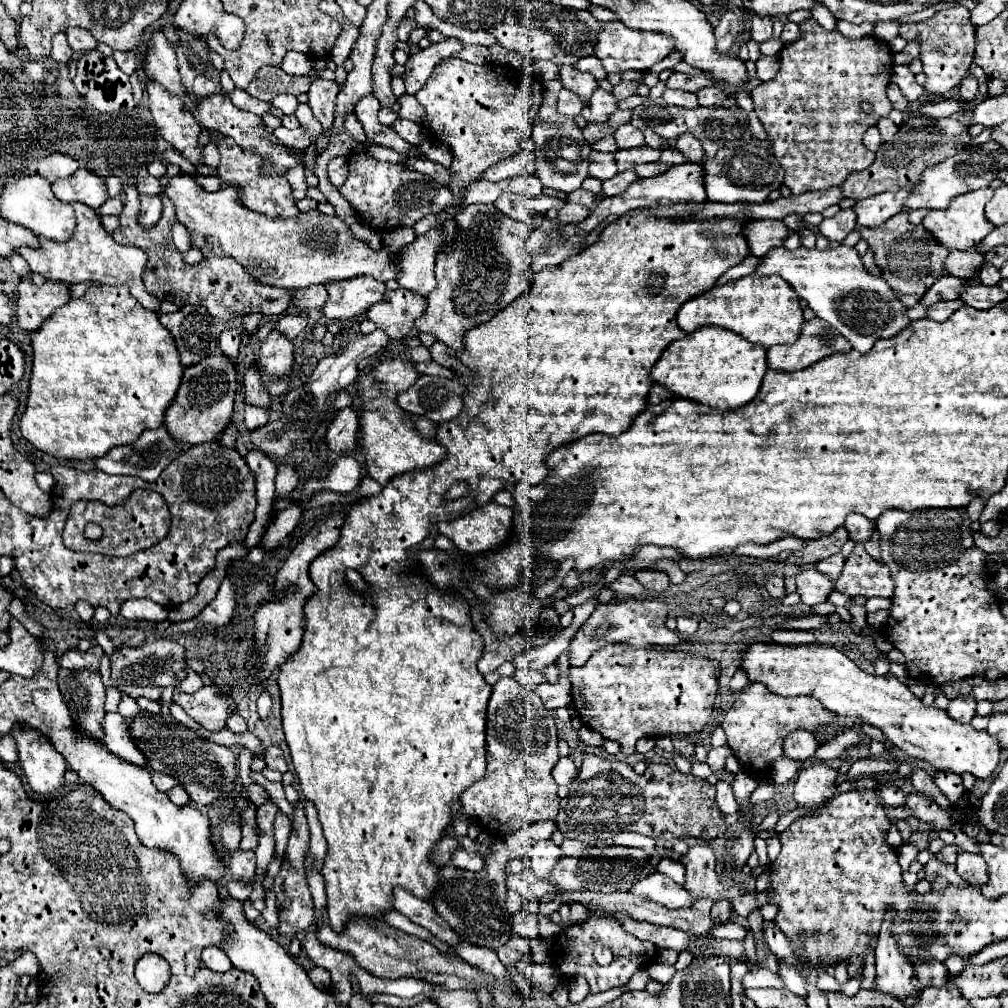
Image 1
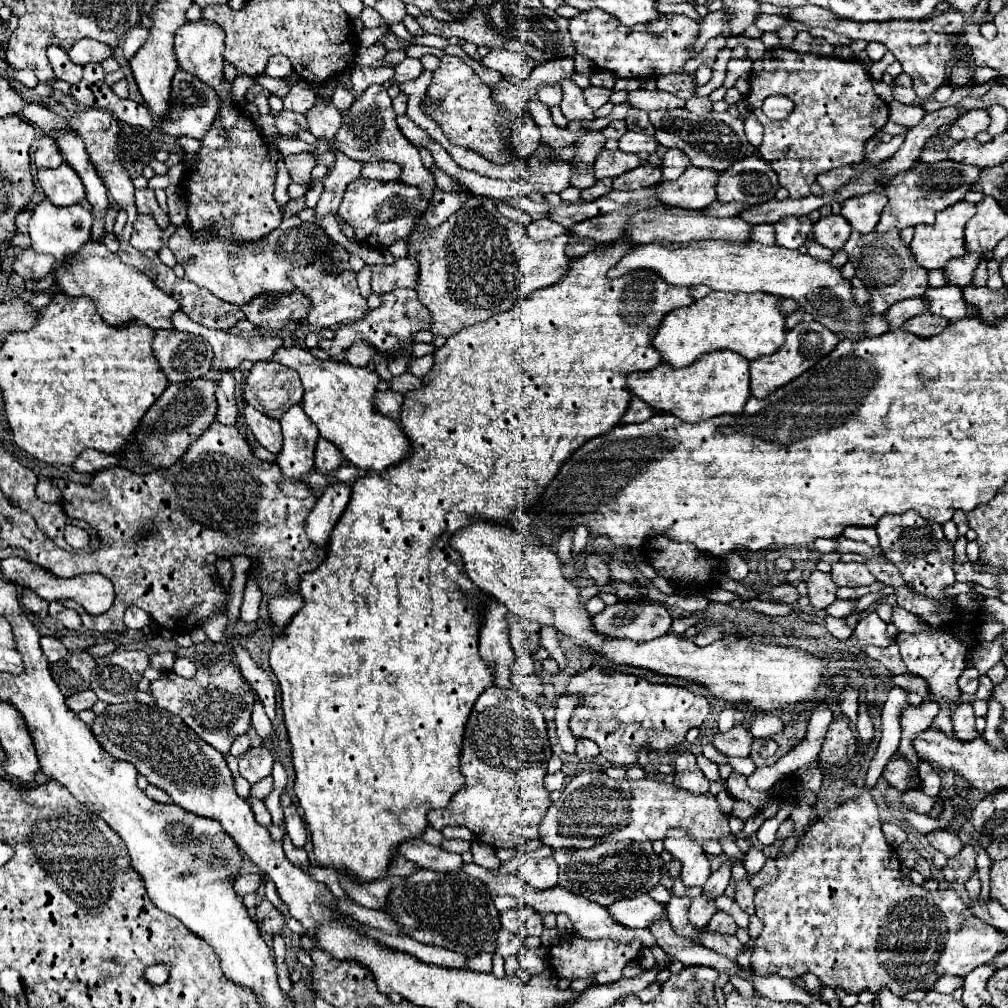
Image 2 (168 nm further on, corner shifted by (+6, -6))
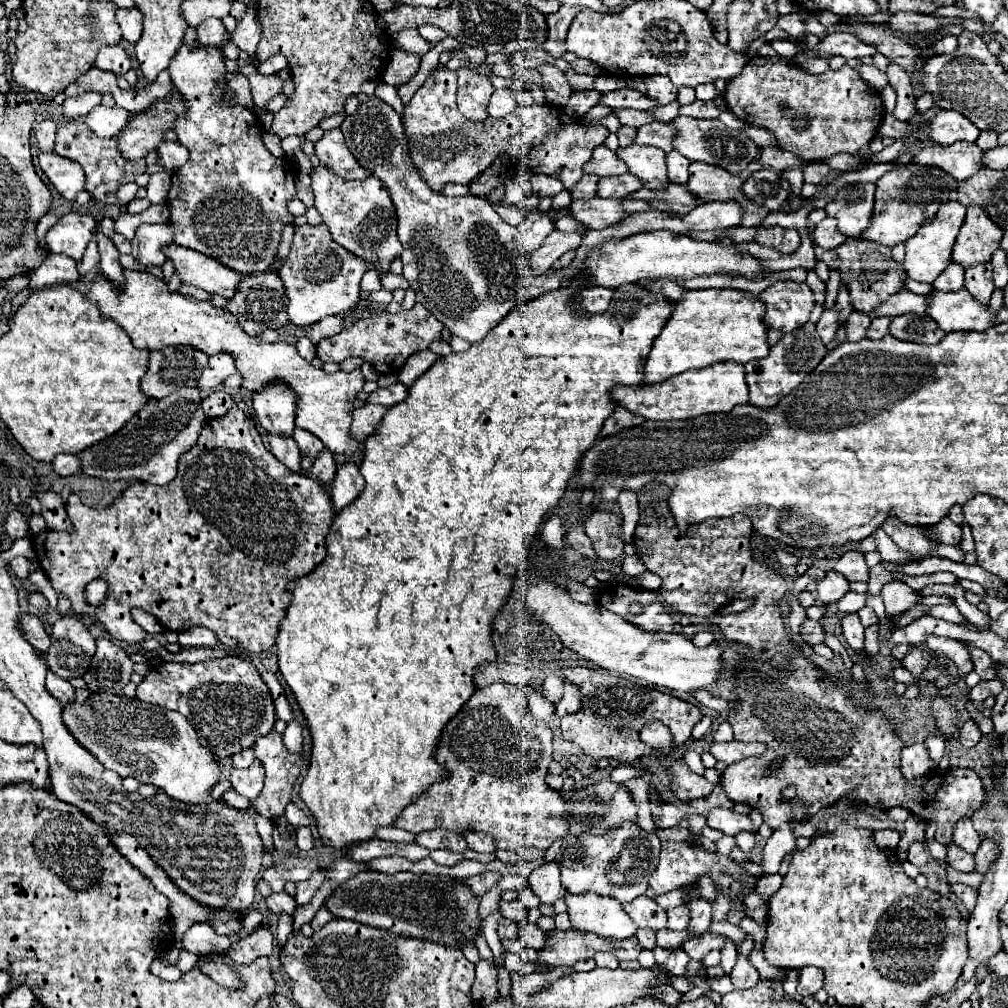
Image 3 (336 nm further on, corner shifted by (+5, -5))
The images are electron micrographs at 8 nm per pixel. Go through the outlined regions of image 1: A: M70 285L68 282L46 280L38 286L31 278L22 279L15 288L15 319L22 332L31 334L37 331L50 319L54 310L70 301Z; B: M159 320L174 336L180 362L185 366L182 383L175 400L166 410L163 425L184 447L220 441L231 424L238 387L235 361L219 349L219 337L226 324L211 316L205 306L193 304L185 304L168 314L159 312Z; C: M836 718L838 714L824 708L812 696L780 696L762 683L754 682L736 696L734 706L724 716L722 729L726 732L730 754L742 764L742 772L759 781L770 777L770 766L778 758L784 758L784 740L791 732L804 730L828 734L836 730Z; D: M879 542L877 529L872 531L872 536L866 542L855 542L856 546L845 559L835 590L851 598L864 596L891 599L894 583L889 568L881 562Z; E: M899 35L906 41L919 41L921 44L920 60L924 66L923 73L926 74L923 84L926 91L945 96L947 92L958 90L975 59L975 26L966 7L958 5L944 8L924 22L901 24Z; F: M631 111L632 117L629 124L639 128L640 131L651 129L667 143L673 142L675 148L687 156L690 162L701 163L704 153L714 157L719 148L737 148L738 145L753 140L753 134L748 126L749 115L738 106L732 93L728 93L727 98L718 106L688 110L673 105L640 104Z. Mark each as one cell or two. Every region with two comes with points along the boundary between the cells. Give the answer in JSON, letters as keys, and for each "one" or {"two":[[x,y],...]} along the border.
{"A":"one","B":{"two":[[220,352],[207,355],[196,363],[185,367]]},"C":"one","D":{"two":[[864,543],[864,548],[875,559],[880,561]]},"E":"one","F":{"two":[[673,142],[681,133],[689,131],[701,140],[704,152]]}}

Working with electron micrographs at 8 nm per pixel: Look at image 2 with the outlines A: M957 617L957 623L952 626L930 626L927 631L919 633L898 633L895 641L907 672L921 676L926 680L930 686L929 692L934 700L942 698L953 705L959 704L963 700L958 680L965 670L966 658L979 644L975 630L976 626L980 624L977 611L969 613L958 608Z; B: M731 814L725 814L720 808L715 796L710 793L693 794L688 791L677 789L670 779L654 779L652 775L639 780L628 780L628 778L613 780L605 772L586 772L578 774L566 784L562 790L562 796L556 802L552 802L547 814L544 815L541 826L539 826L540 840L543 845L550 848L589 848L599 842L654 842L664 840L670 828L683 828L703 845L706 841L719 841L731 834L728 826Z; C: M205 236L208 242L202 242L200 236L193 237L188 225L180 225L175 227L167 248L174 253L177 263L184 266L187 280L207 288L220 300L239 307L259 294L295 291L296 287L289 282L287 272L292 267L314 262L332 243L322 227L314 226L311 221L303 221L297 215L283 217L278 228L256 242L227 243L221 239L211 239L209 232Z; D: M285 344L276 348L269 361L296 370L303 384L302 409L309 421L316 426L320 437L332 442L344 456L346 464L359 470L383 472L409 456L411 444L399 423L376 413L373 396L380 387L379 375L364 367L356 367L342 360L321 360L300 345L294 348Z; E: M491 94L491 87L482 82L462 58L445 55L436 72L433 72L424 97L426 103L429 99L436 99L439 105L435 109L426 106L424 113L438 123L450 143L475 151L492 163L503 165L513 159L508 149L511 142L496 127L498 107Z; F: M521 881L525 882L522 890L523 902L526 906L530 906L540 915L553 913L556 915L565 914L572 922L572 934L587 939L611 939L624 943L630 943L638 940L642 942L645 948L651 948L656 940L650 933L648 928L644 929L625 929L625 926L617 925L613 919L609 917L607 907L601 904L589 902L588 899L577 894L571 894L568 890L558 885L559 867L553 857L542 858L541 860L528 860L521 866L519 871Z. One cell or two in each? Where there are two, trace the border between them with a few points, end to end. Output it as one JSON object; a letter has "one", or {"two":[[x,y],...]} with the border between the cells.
{"A":"one","B":"one","C":"one","D":"one","E":"one","F":{"two":[[525,885],[539,890],[557,885]]}}

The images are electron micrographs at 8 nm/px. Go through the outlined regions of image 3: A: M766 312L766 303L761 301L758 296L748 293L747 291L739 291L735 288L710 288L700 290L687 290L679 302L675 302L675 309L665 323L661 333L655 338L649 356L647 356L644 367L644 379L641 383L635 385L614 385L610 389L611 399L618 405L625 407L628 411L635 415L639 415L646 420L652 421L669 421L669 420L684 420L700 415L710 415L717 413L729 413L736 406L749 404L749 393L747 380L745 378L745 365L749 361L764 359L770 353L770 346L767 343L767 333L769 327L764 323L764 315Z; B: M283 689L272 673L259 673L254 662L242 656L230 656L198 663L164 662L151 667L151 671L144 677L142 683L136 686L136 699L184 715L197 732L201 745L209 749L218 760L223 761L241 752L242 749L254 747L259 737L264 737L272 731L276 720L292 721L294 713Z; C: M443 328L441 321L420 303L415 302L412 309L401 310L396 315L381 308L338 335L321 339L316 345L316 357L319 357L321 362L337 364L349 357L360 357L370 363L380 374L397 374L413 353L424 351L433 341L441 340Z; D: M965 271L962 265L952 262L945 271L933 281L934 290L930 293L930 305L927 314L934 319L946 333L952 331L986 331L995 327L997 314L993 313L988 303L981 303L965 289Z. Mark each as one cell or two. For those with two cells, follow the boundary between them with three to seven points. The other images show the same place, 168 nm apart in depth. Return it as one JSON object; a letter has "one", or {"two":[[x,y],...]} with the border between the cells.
{"A":{"two":[[744,366],[733,360],[720,360],[703,368],[679,372],[656,383],[641,383]]},"B":{"two":[[260,673],[260,678],[270,694],[276,719]]},"C":"one","D":{"two":[[963,287],[950,291],[934,290]]}}

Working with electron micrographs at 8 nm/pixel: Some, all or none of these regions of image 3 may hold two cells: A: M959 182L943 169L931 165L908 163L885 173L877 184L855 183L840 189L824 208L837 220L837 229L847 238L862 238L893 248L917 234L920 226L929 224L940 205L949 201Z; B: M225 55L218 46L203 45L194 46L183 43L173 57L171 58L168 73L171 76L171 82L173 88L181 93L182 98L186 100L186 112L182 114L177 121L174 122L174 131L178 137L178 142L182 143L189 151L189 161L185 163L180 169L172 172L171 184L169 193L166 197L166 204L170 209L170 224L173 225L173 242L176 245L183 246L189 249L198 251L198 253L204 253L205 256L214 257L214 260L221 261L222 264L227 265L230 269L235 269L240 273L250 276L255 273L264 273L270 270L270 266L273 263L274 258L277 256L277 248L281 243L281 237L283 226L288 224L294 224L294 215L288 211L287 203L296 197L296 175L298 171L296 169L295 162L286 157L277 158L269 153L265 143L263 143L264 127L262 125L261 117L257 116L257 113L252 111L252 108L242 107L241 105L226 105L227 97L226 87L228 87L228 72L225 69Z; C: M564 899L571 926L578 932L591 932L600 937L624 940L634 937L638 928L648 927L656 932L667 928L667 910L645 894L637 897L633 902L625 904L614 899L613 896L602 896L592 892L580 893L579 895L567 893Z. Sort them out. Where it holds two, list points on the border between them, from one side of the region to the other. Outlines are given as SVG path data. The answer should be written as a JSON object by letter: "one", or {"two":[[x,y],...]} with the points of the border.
{"A":{"two":[[876,184],[873,196],[873,215],[869,224],[859,236]]},"B":"one","C":{"two":[[622,904],[622,908],[638,927]]}}

